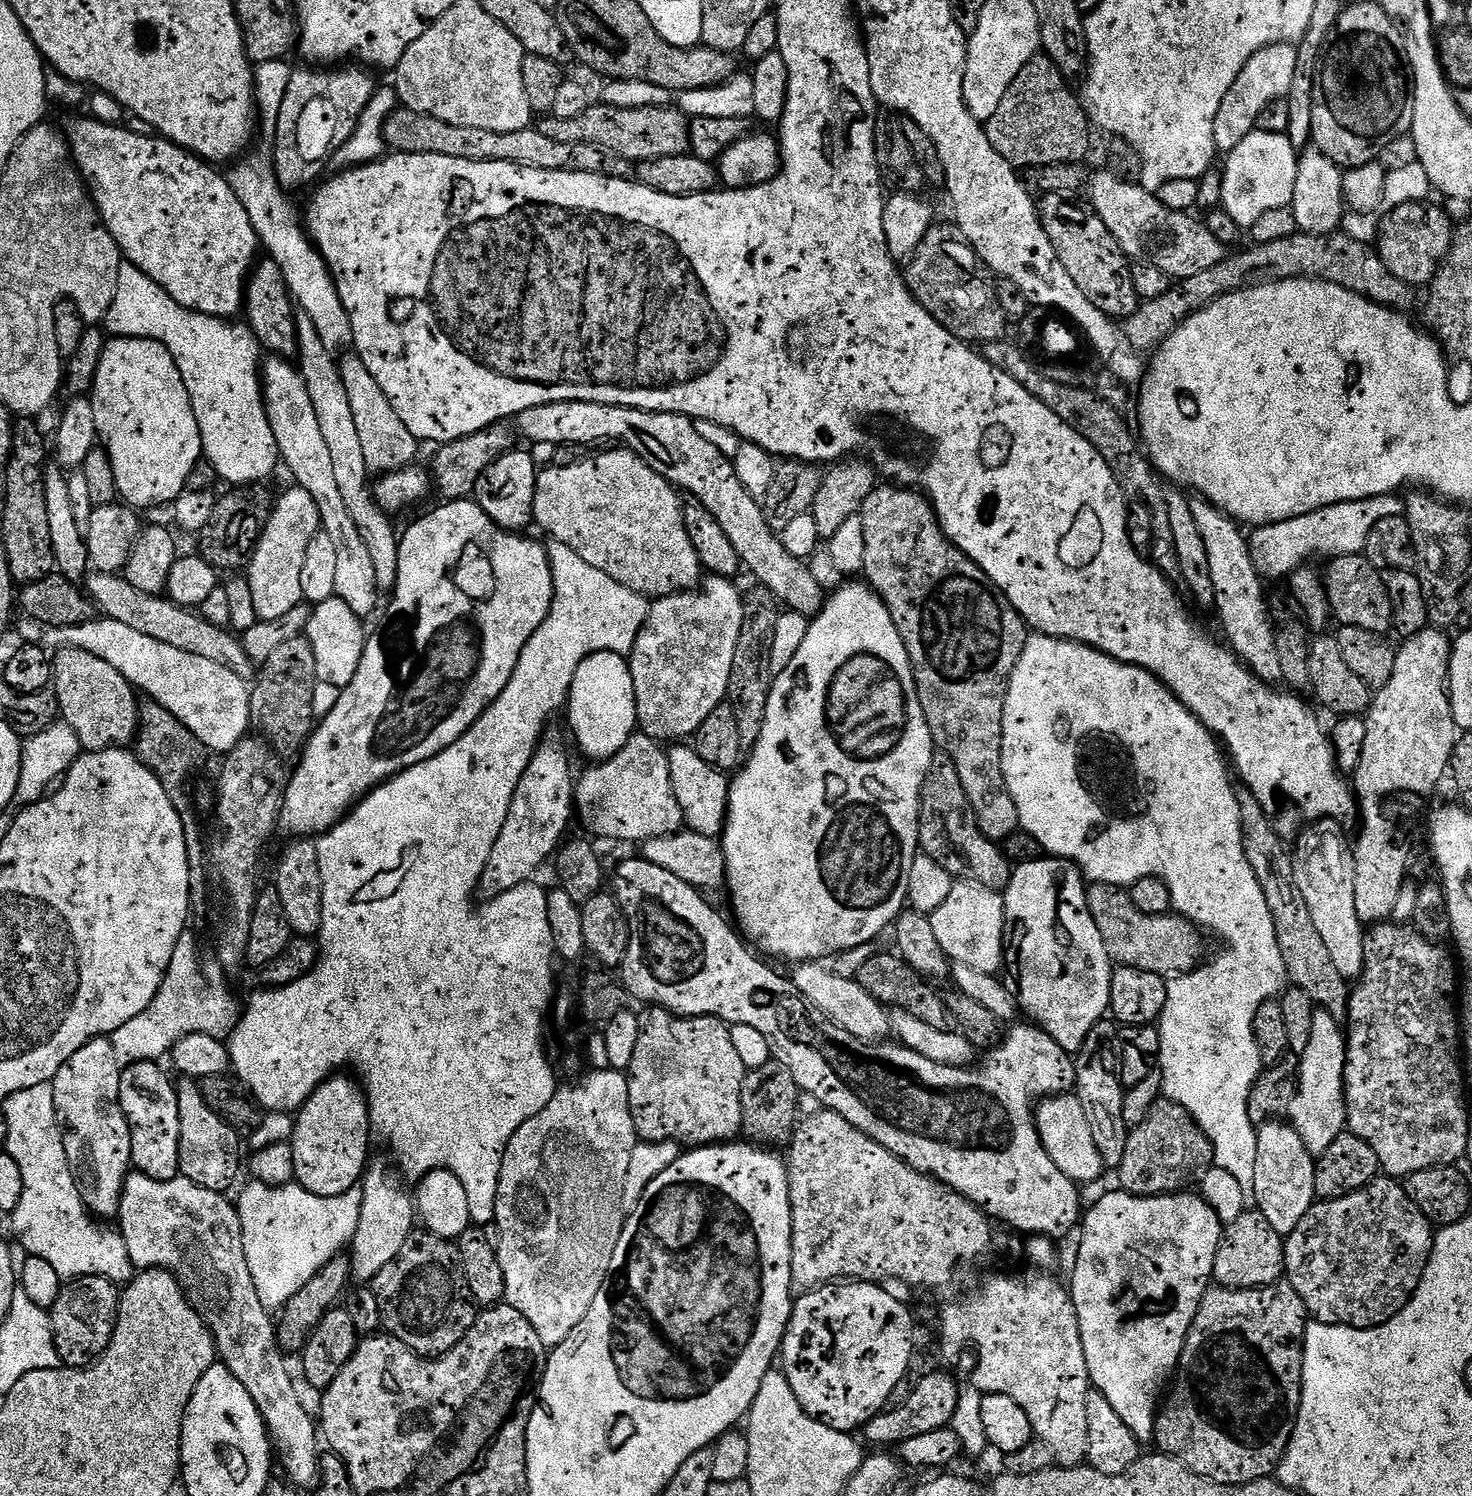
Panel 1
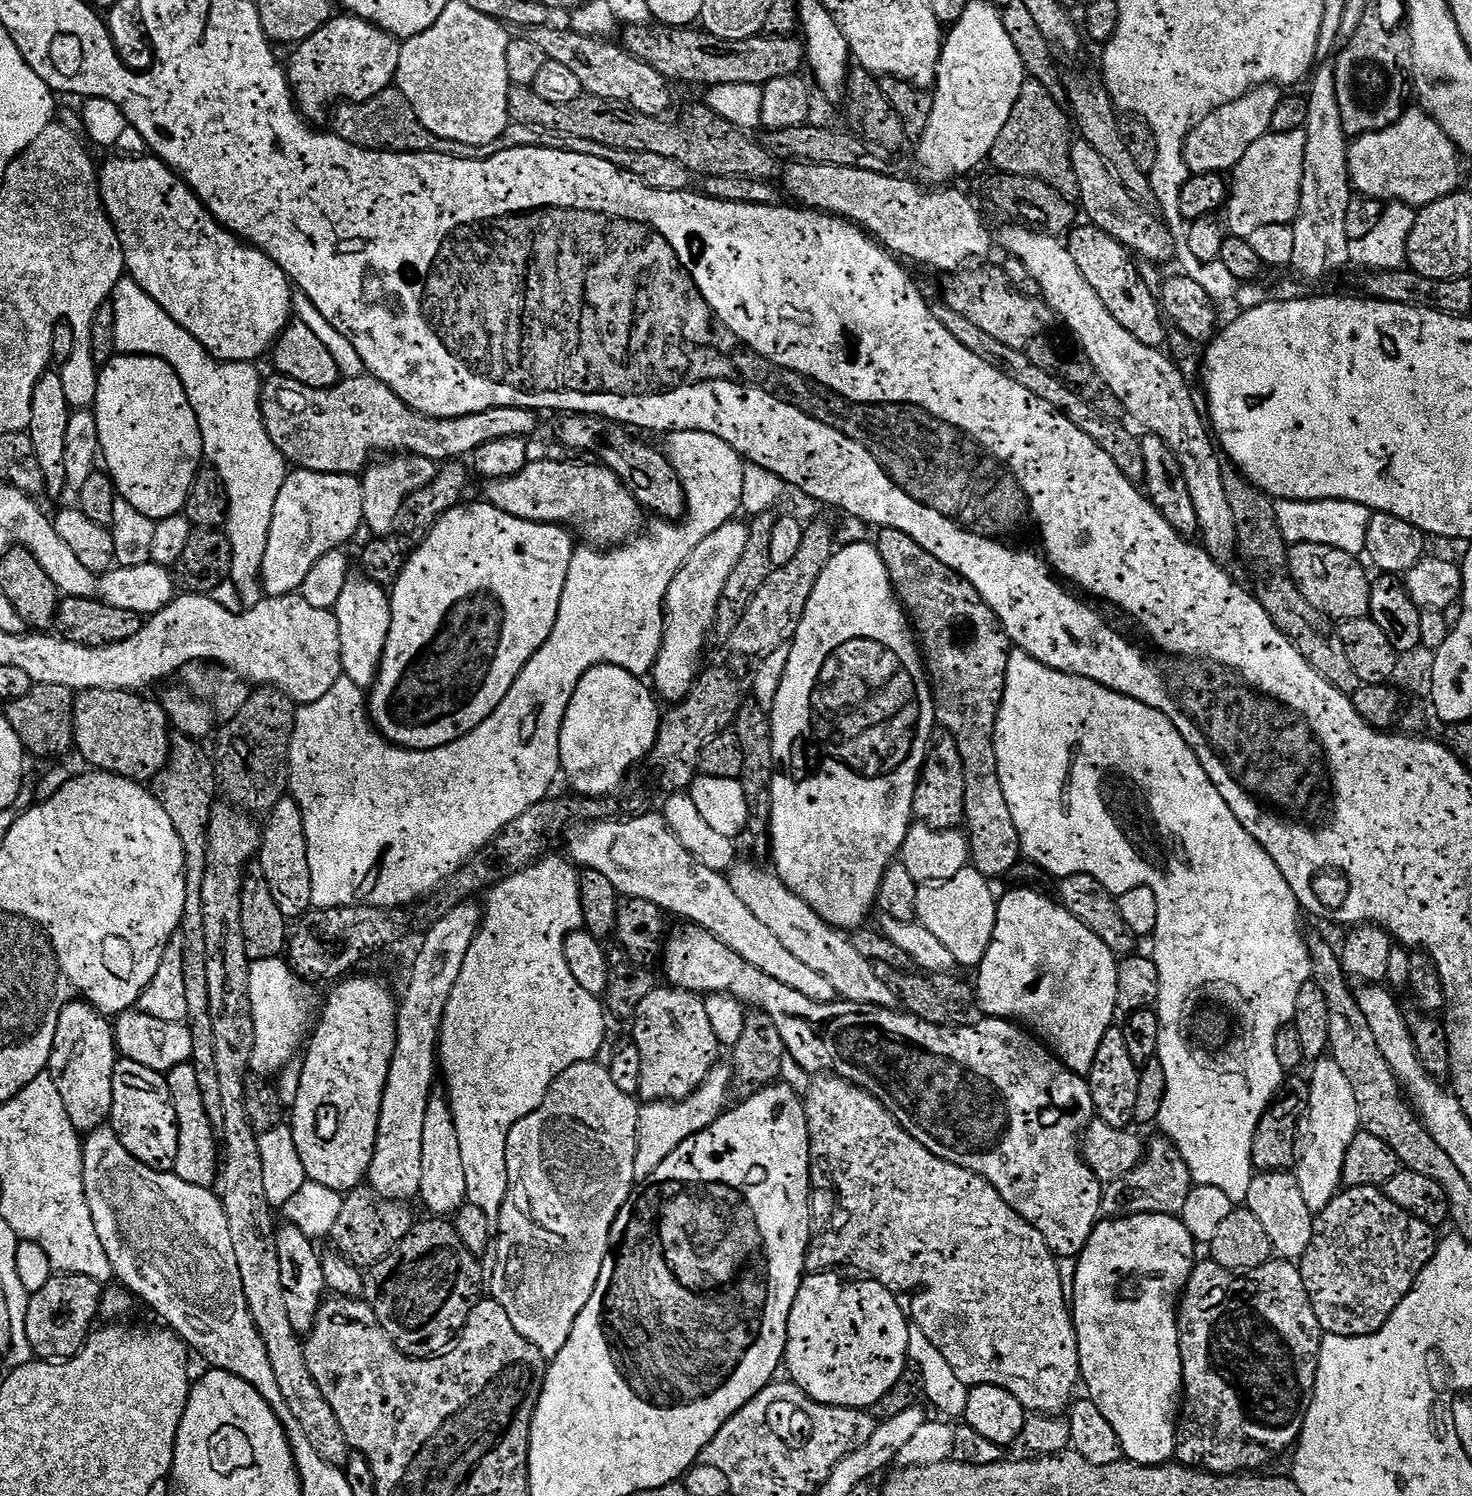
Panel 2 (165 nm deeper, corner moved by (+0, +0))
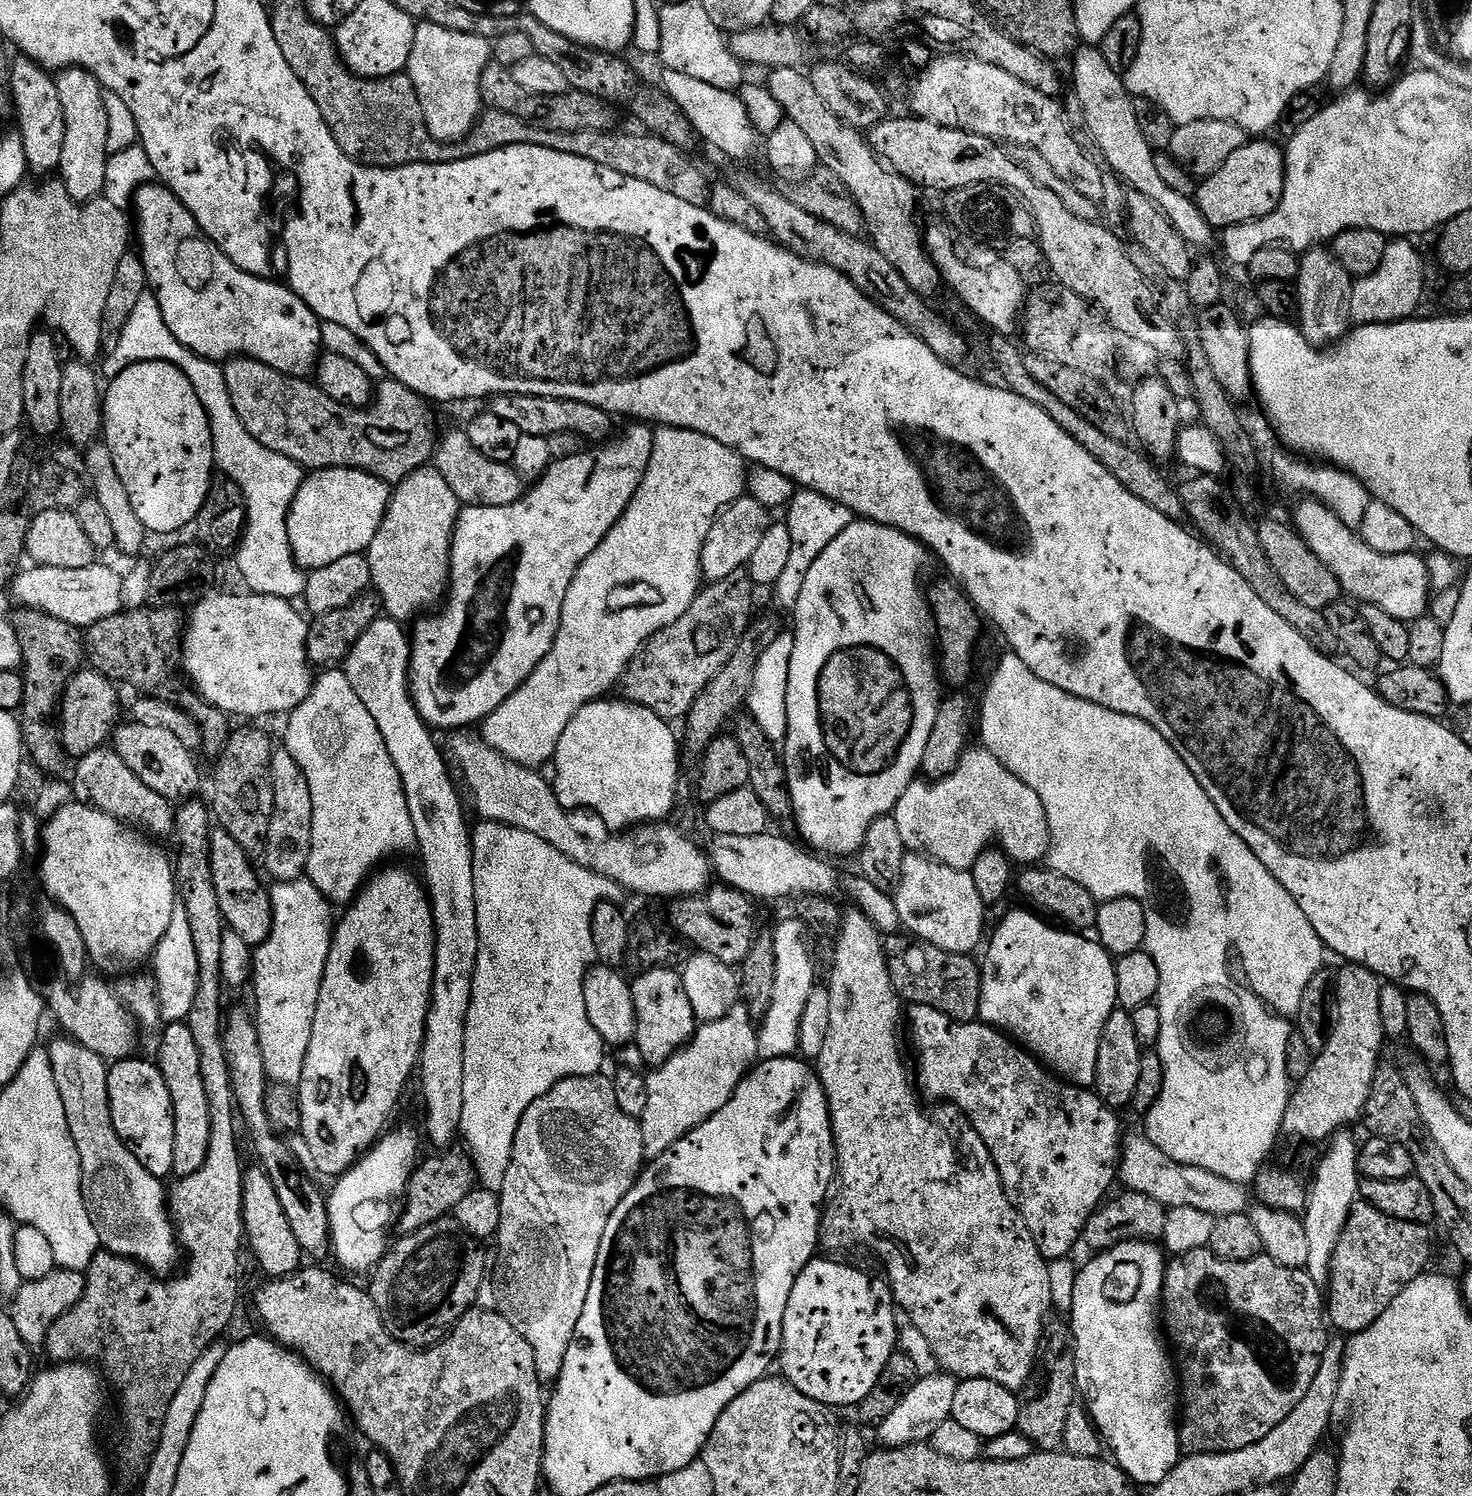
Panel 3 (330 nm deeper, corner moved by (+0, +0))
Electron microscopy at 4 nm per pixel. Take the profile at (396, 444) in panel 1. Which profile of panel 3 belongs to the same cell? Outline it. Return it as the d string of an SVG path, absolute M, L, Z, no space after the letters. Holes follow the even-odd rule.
M435 467L419 468L395 485L382 526L378 526L378 534L374 534L366 553L372 588L391 619L415 621L445 599L452 574L452 536L461 507L454 490Z

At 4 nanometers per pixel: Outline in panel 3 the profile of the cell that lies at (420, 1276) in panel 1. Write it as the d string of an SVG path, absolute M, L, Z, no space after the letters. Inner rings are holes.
M445 1218L422 1230L399 1237L396 1245L385 1251L384 1257L376 1265L372 1276L370 1295L384 1329L400 1344L407 1344L417 1350L439 1344L452 1328L468 1312L472 1311L479 1297L479 1288L486 1283L484 1276L484 1252L479 1243L466 1235L455 1218Z

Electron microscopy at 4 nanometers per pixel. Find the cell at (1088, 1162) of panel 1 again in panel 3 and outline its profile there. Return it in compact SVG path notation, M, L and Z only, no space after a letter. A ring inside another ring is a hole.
M1144 1134L1123 1137L1118 1180L1121 1185L1125 1184L1123 1187L1127 1191L1146 1194L1146 1198L1154 1198L1154 1202L1166 1209L1190 1206L1219 1218L1230 1214L1245 1214L1250 1208L1250 1192L1245 1185L1218 1178L1218 1174L1210 1174L1210 1170L1186 1166L1182 1162L1174 1162L1174 1158L1166 1158L1166 1154L1162 1154L1162 1150L1158 1150L1158 1146L1154 1146L1154 1142L1150 1142Z

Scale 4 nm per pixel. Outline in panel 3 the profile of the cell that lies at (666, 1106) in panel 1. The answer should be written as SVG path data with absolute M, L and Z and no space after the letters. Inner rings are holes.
M672 966L645 968L637 980L631 981L636 1015L634 1048L644 1055L648 1066L665 1064L692 1039L698 1027L694 1006L690 1006L690 998L686 998L680 972L674 969Z

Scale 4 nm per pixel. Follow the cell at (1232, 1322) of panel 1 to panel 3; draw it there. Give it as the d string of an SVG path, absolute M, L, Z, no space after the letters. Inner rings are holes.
M1209 1247L1190 1250L1190 1254L1172 1256L1167 1261L1162 1324L1174 1349L1182 1385L1180 1450L1190 1456L1242 1450L1266 1438L1306 1398L1306 1390L1314 1386L1314 1374L1322 1366L1322 1354L1326 1354L1330 1339L1326 1300L1321 1285L1310 1278L1308 1271L1275 1264L1263 1254L1246 1262L1230 1262L1215 1256Z

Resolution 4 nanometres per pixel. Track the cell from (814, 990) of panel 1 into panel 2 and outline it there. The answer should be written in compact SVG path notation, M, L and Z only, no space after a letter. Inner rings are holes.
M663 815L632 816L629 820L616 819L588 822L575 829L577 832L568 840L569 853L567 852L573 865L606 874L606 879L615 886L621 897L646 898L646 902L654 902L669 917L681 916L681 921L704 928L710 934L717 936L727 948L734 950L734 954L750 962L750 966L782 982L782 986L790 986L790 990L798 990L798 994L806 994L806 998L814 1002L830 1004L837 999L834 986L830 986L828 979L822 978L822 974L815 972L812 967L798 962L798 958L794 958L794 954L790 954L790 950L786 950L786 946L778 942L778 937L759 918L754 918L754 913L740 901L738 894L734 894L727 875L710 870L695 860L690 850L686 850L682 842L678 842L671 826L664 821Z

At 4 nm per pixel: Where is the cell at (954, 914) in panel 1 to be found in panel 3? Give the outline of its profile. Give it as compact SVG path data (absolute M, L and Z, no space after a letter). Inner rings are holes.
M905 855L902 874L894 889L894 899L901 925L909 928L917 941L967 956L975 953L980 939L981 944L985 939L986 906L974 887L971 871L954 870L926 856Z

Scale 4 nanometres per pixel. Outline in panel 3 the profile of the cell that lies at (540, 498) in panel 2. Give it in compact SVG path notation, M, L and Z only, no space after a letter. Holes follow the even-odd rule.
M467 431L443 433L437 443L434 457L436 471L446 478L450 490L459 498L461 505L470 508L486 506L510 506L523 498L526 491L525 477L516 471L512 464L494 462L494 458L486 458L482 450L477 450L474 442L470 442Z

